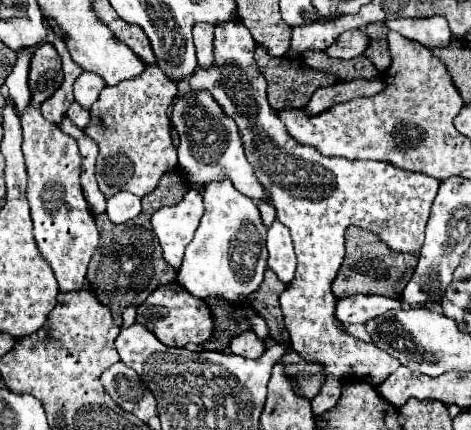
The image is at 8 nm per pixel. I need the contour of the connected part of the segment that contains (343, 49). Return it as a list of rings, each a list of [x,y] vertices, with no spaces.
[[[344,31],[342,35],[338,35],[338,39],[324,49],[324,53],[328,57],[338,57],[338,59],[354,59],[358,55],[362,55],[362,51],[368,45],[368,37],[364,37],[362,31]]]

